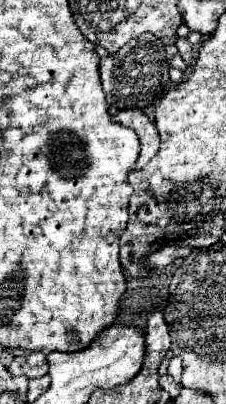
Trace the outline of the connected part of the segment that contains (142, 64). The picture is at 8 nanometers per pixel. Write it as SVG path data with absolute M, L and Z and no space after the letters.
M140 35L132 41L128 41L116 55L108 55L100 59L100 77L102 77L102 89L106 93L108 105L114 105L116 109L146 109L148 105L154 105L168 89L170 75L168 75L170 63L166 59L164 43L152 35Z

